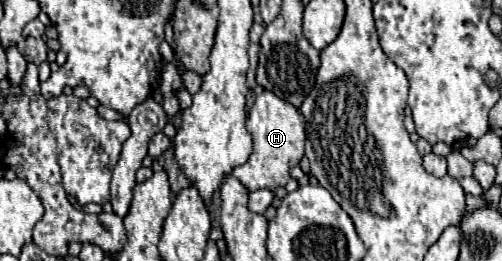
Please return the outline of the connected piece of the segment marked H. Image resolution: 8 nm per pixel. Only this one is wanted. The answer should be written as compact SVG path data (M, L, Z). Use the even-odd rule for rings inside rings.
M272 91L260 93L246 119L246 129L254 139L254 151L250 159L244 165L236 167L230 175L236 177L248 191L256 189L274 191L276 187L284 187L290 179L290 169L296 167L304 157L304 141L306 141L304 125L306 121L294 105L288 105L284 99L278 99Z

